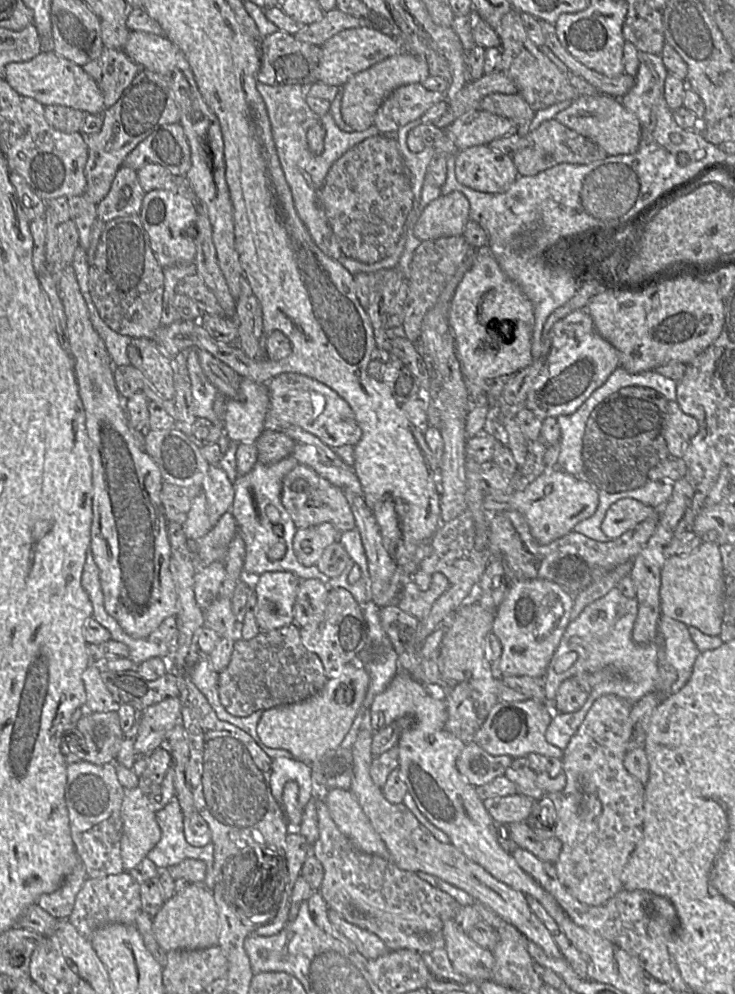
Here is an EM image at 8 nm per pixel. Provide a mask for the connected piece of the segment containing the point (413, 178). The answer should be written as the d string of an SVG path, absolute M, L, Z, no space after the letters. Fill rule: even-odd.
M421 119L408 123L397 131L397 142L406 166L412 193L421 193L428 166L434 154L434 148L425 147L420 152L413 152L407 145L407 135L410 130L421 124Z

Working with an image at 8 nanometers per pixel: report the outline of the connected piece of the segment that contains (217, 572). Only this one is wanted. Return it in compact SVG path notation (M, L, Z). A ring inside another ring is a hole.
M214 561L194 575L194 594L197 604L206 609L217 597L226 577L223 561Z

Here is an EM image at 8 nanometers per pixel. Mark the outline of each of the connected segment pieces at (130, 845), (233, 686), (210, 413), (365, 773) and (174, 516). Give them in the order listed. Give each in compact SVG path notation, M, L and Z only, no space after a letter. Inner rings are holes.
M139 788L124 789L121 819L121 859L125 871L138 865L161 838L156 812Z
M291 624L270 631L261 631L251 640L234 642L231 660L228 666L218 673L219 699L225 710L237 717L248 717L258 710L266 710L278 706L285 706L302 702L323 689L329 680L319 656L303 645L301 628Z
M191 348L187 352L187 370L191 383L193 414L210 420L214 426L221 426L223 422L214 412L213 406L219 393L216 387L205 375L199 361L198 351Z
M362 728L351 747L354 760L354 775L350 791L360 803L373 828L379 834L389 851L389 861L398 868L411 872L432 874L464 891L475 903L480 903L495 912L504 921L513 925L529 940L539 945L544 952L554 958L562 957L551 933L529 907L526 895L498 881L480 865L468 859L451 843L438 841L433 834L419 822L411 810L403 803L389 802L370 775L370 765L375 758L371 752L372 730Z
M164 481L161 504L167 521L182 525L191 508L192 500L200 491L200 486L177 486Z

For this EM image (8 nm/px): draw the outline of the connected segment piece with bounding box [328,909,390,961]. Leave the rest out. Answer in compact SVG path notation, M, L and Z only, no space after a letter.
M329 909L328 918L335 929L346 937L368 961L374 960L390 951L376 934L346 921L333 909Z

